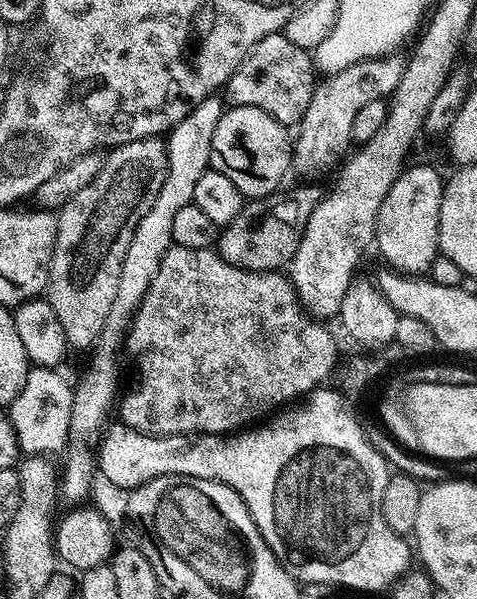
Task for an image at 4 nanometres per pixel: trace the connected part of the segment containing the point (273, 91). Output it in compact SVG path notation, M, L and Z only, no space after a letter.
M281 32L258 40L256 47L234 72L234 76L230 76L222 94L229 107L262 108L262 112L274 116L274 120L278 120L283 126L292 128L300 123L306 108L310 108L310 96L314 96L317 81L318 71L313 55L298 48L298 44L286 40Z

